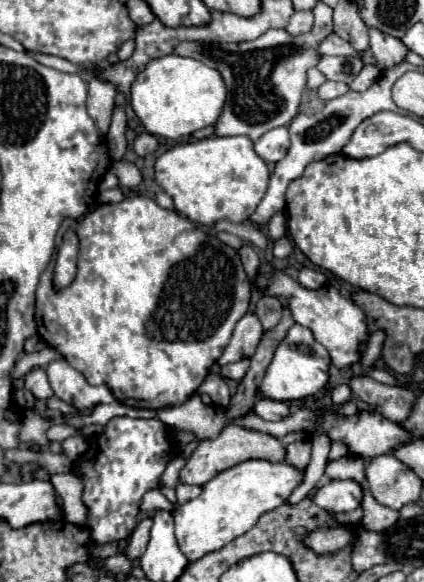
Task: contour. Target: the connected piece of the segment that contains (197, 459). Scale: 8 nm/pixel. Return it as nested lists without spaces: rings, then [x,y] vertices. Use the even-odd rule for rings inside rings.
[[[228,424],[218,438],[214,440],[202,440],[200,446],[192,452],[192,456],[188,458],[186,466],[180,470],[180,482],[184,484],[196,484],[196,486],[204,486],[208,480],[212,480],[216,474],[220,474],[226,468],[232,468],[244,460],[252,460],[252,458],[260,458],[260,460],[268,460],[268,462],[284,462],[286,458],[286,448],[282,446],[282,442],[270,434],[262,434],[262,432],[252,432],[234,424]]]

